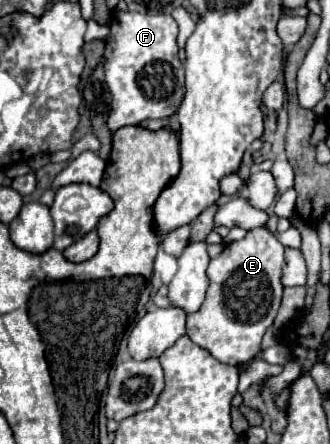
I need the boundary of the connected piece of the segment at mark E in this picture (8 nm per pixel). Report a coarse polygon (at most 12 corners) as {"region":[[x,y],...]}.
{"region":[[264,227],[208,265],[186,335],[220,363],[260,351],[284,245]]}

